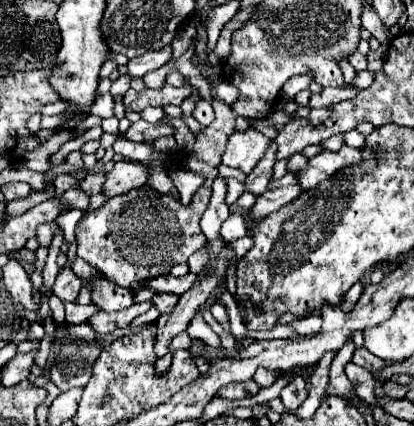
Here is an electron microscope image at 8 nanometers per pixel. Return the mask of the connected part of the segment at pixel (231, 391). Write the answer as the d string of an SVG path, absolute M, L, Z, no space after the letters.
M254 379L240 381L240 383L228 383L224 385L218 395L222 399L244 399L244 397L254 397L260 391L260 385Z

